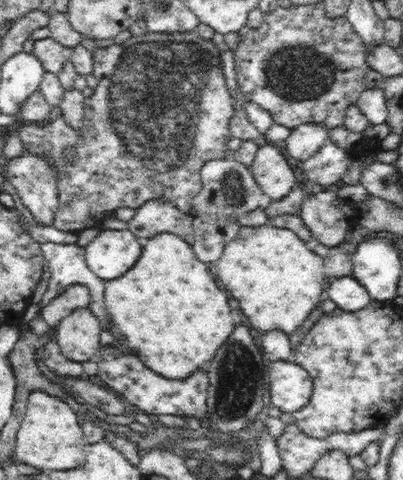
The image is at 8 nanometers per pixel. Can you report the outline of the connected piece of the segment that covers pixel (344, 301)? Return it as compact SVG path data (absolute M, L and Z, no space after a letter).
M351 276L331 280L325 298L331 299L344 311L360 311L372 301L367 290Z

